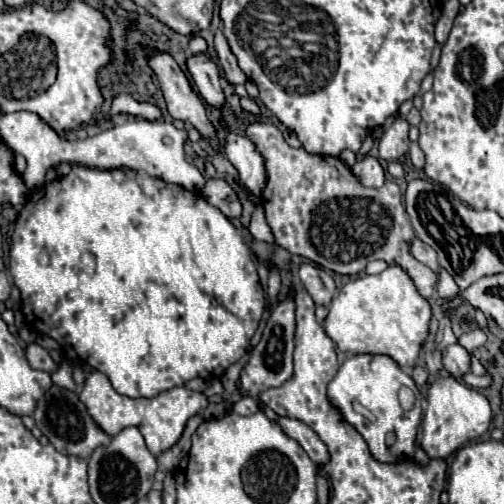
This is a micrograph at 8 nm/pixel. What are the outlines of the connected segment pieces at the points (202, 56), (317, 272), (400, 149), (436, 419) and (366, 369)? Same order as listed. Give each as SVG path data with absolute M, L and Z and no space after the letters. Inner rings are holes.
M196 53L186 59L186 67L194 79L194 85L198 93L202 93L202 99L208 105L214 105L218 109L224 107L224 93L220 87L220 71L218 65L212 61L208 53Z
M304 263L300 267L298 275L300 275L300 281L302 281L304 289L314 299L314 303L328 307L330 301L332 301L332 297L334 297L334 291L336 291L334 279L326 271L322 271L320 267L310 265L310 263Z
M396 117L394 125L380 139L380 157L382 159L396 161L408 151L408 147L410 147L408 129L410 129L408 121L404 117Z
M440 377L430 385L428 391L428 407L422 421L420 447L430 459L446 459L470 439L478 439L480 435L484 435L490 427L490 421L492 409L488 399L480 391L464 385L454 377Z
M356 353L352 357L348 357L338 373L334 375L334 379L328 385L328 401L340 411L342 419L352 425L368 443L370 453L376 461L380 463L396 463L404 457L412 457L412 451L406 449L414 449L416 447L416 427L400 427L402 419L404 419L404 409L398 403L398 389L406 385L412 391L418 393L416 383L412 381L410 375L406 375L398 363L388 357L388 355L370 355L370 353ZM394 431L398 441L394 443L394 449L386 447L386 433Z

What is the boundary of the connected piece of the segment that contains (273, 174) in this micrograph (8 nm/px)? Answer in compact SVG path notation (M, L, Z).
M250 123L246 127L246 137L254 143L256 151L264 157L266 167L266 187L262 189L262 205L266 211L266 221L272 229L274 241L294 255L302 255L316 265L342 273L342 275L358 275L370 261L382 259L388 265L398 263L416 283L422 295L430 297L434 293L436 275L430 267L422 265L418 259L410 255L410 243L416 237L414 229L406 217L406 209L402 205L400 187L394 181L386 181L380 189L364 187L352 169L340 157L324 157L306 153L302 147L290 147L282 131L270 123Z

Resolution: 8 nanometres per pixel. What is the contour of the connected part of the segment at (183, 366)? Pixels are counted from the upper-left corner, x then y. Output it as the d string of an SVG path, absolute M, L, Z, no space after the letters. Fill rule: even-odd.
M72 165L68 175L58 177L52 183L46 183L42 189L34 191L14 223L8 269L14 285L22 295L22 313L26 317L26 325L56 339L68 359L82 359L82 363L88 367L104 373L118 393L128 397L154 397L162 391L184 385L194 377L214 379L224 375L224 371L246 353L246 347L256 333L264 313L264 289L256 273L256 265L250 257L250 247L244 243L226 215L198 193L132 169L94 169Z

